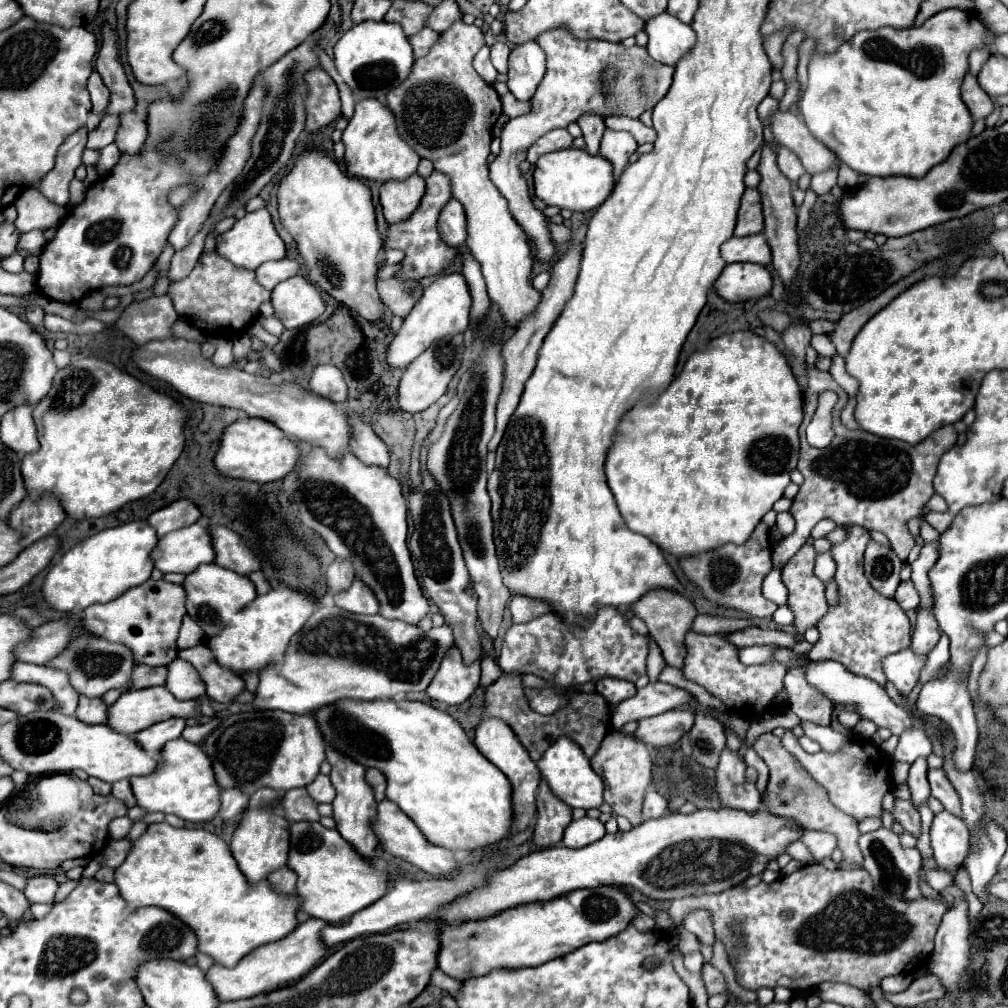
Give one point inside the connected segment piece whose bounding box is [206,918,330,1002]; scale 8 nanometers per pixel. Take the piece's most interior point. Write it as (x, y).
(287, 960)

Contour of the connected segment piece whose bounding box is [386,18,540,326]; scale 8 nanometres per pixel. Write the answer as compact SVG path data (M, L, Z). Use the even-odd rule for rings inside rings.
M458 18L446 32L440 34L438 42L430 48L430 52L414 62L408 80L404 80L404 84L388 92L386 104L396 116L400 136L418 152L420 158L432 160L434 168L450 178L452 196L458 202L462 202L468 218L466 246L470 248L476 262L482 266L482 274L488 286L488 296L498 306L504 322L508 326L516 326L520 324L520 320L524 320L524 316L528 316L528 312L532 312L532 308L536 308L536 302L540 302L540 292L536 292L530 282L530 274L532 274L530 240L512 218L506 200L502 198L502 194L498 192L498 188L492 184L488 176L488 154L492 140L490 132L494 122L502 114L500 108L502 104L496 90L490 84L486 84L472 68L472 58L482 46L484 46L482 30L478 26L468 26L462 22L462 18Z

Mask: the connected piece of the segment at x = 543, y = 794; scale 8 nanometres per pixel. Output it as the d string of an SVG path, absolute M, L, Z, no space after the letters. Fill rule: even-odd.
M544 780L540 782L538 790L538 820L534 826L534 844L538 848L552 848L560 844L566 826L572 822L572 810L566 804L560 804L556 796L552 796L552 790Z

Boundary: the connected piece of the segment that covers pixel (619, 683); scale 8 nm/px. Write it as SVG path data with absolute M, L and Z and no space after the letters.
M606 676L596 682L596 692L600 696L604 696L608 700L608 704L620 704L620 700L632 698L632 694L636 694L636 686L628 680Z

